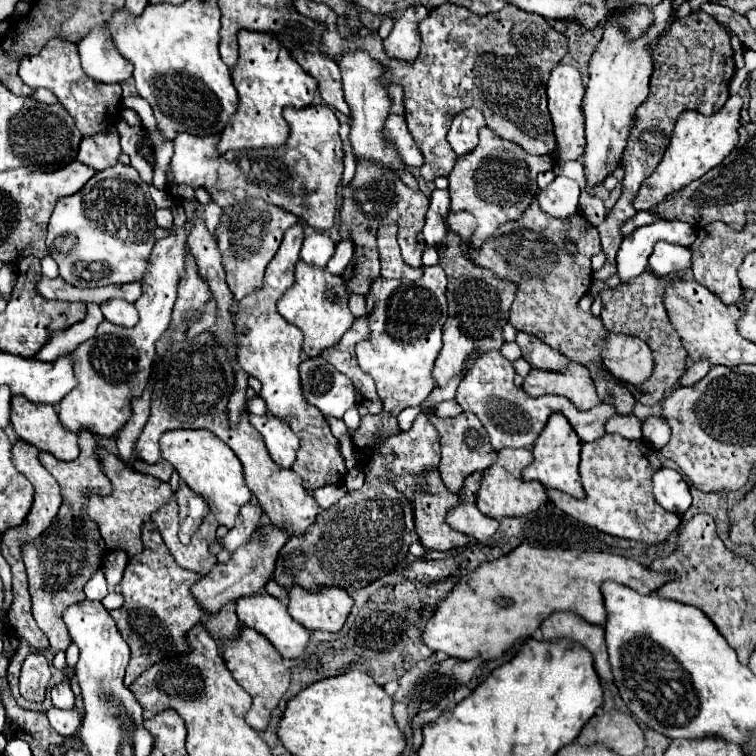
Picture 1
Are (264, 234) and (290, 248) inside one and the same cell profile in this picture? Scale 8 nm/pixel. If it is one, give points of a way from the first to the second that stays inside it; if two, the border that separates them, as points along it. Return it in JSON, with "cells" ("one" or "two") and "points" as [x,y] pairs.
{"cells":"two","points":[[235,301],[243,300],[246,296],[252,295],[252,292],[259,290],[263,286],[266,268],[276,255],[282,243],[284,232],[300,220]]}

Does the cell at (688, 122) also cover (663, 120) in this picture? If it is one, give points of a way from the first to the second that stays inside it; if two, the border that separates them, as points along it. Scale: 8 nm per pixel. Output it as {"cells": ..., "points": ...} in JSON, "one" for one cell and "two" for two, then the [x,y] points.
{"cells":"two","points":[[637,195],[642,184],[658,167],[664,152],[666,152],[666,148],[670,145],[674,126],[678,118],[687,111]]}

